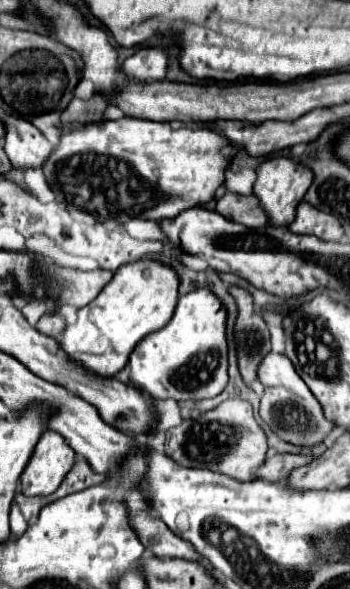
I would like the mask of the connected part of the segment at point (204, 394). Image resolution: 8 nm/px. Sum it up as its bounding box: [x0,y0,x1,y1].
[128,288,228,402]

